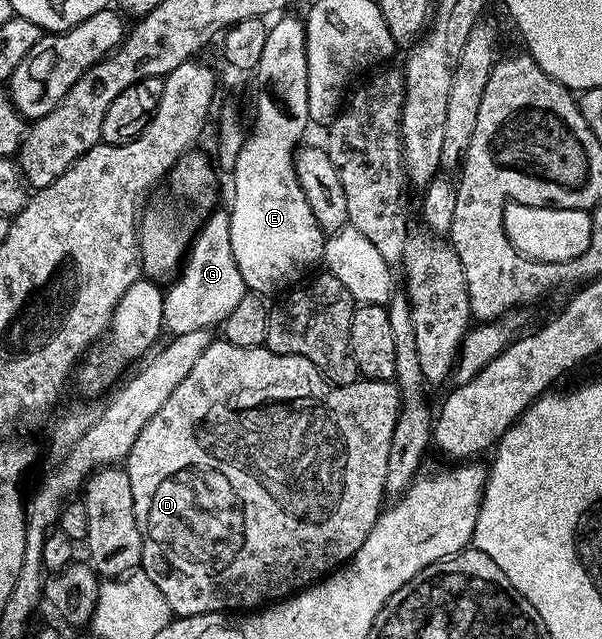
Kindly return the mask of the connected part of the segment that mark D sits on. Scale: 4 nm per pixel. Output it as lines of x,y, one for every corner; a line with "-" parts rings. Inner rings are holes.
226,340
212,341
211,346
201,352
197,364
193,364
189,376
173,388
169,400
165,400
153,420
141,428
125,459
129,488
133,488
133,512
143,533
141,568
149,580
161,588
161,596
170,604
172,615
188,618
198,614
251,612
307,589
349,561
357,548
361,548
384,505
389,444
398,422
399,406
399,390
394,381
360,380
334,386
312,362
301,356
278,354
268,350
266,345
238,346

